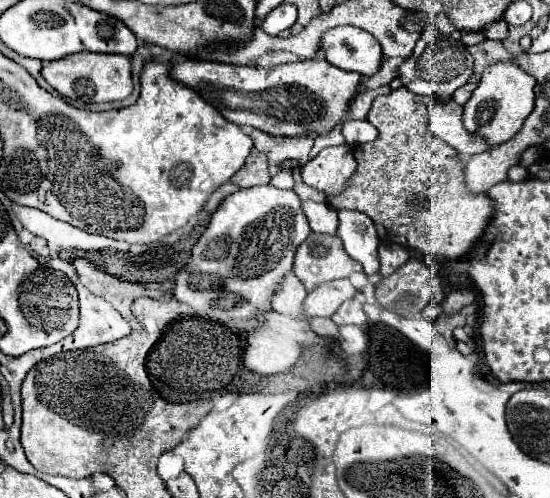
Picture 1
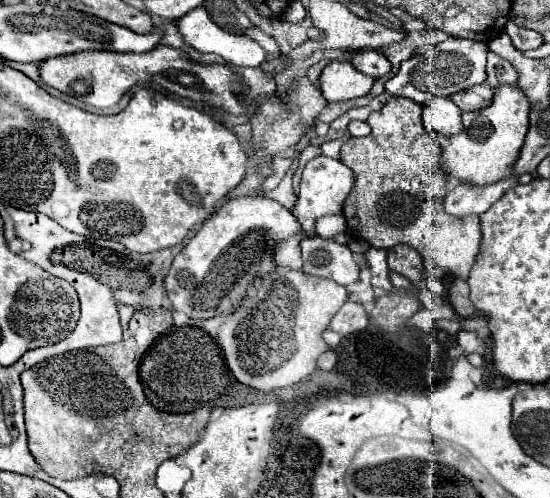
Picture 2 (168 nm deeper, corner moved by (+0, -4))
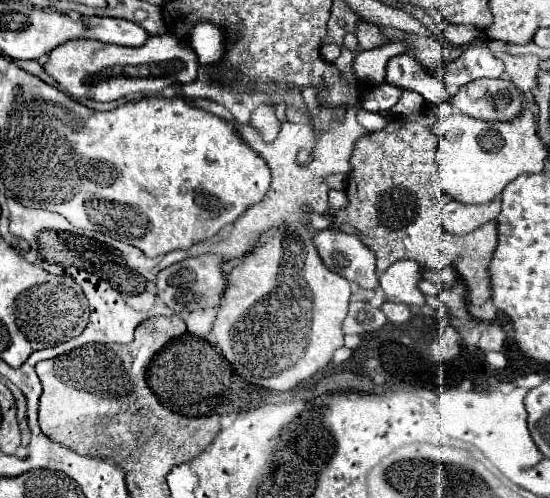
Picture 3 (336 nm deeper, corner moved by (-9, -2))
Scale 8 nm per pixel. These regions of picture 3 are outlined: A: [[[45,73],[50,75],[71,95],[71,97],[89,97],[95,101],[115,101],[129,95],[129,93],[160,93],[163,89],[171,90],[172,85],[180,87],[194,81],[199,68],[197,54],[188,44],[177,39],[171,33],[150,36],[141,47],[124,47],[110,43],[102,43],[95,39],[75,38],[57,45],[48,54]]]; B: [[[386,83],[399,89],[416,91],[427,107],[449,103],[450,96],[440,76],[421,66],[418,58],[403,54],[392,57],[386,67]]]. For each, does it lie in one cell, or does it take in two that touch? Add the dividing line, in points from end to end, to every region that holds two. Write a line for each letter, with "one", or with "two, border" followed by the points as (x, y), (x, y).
A: one
B: one

